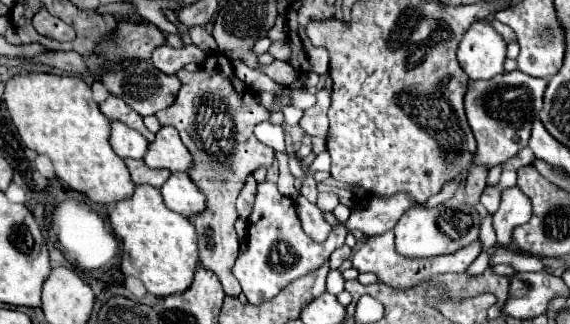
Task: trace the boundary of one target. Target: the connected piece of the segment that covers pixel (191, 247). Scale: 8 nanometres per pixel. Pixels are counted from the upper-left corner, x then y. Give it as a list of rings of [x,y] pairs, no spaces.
[[[149,185],[137,187],[131,199],[109,209],[109,219],[115,237],[123,243],[121,271],[125,275],[137,277],[155,297],[179,295],[191,287],[199,263],[197,231],[187,217],[165,207],[159,189]]]

